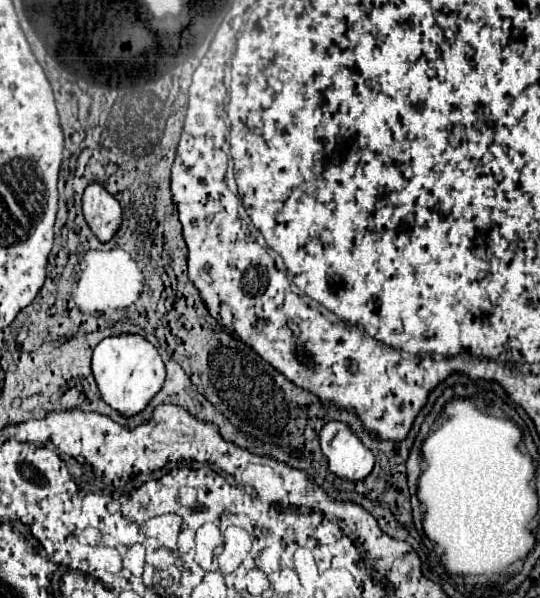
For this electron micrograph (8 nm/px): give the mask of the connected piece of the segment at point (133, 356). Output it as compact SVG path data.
M134 333L110 335L102 339L94 349L92 371L104 401L108 401L112 409L124 415L140 413L148 405L148 401L162 389L166 377L164 361L158 355L156 347L150 341L146 341L142 335L134 335Z

